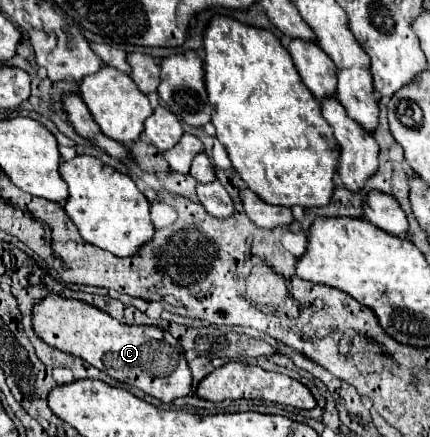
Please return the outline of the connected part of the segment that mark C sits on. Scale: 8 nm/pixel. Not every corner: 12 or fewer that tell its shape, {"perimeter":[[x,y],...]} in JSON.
{"perimeter":[[48,294],[32,328],[52,348],[170,404],[190,392],[166,330]]}

